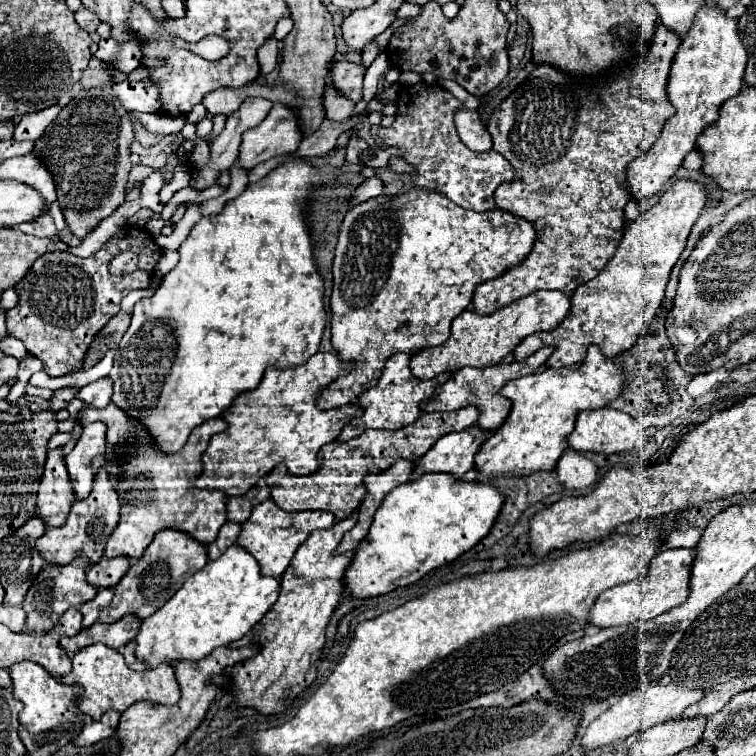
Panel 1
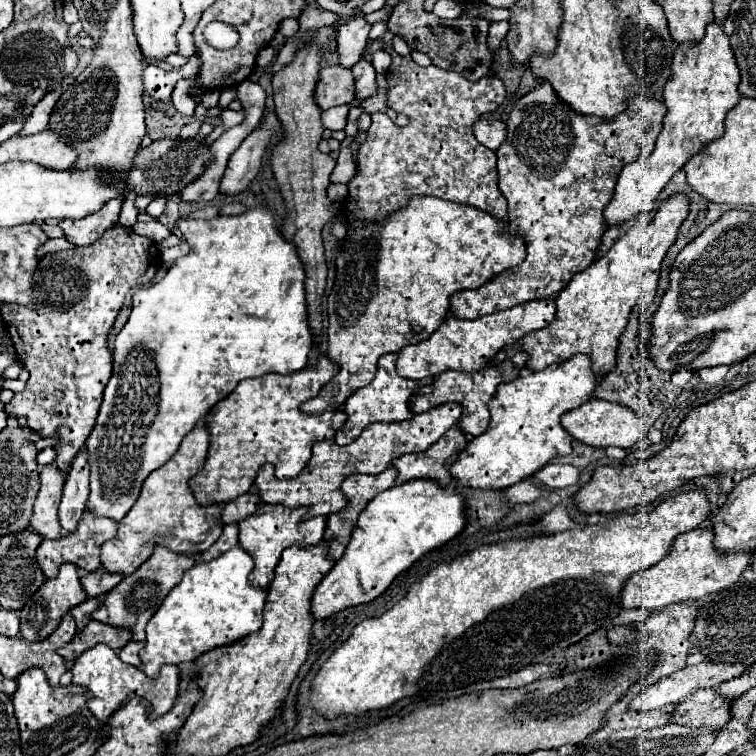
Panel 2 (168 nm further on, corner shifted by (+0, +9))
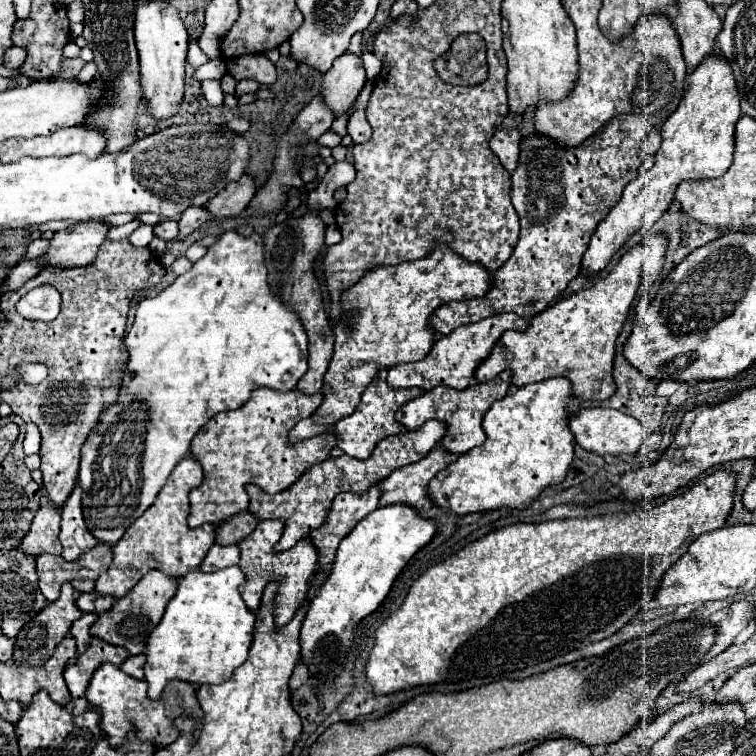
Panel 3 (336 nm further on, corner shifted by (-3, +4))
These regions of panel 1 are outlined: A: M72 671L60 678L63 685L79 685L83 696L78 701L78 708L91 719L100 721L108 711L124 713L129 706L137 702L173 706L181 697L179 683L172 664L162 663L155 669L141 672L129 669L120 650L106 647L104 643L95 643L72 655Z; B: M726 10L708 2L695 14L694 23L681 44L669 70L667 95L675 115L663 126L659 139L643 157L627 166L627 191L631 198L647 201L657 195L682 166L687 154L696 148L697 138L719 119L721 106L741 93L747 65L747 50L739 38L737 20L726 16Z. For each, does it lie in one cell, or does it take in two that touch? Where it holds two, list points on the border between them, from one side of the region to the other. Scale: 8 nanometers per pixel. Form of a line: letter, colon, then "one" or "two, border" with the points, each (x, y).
A: one
B: one

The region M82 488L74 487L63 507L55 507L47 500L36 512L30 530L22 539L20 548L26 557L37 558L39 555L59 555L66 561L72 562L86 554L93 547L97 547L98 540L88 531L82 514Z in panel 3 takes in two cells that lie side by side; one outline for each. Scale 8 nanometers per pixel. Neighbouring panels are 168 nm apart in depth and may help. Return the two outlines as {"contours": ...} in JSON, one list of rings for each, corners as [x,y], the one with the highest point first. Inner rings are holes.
{"contours":[[[[74,487],[68,500],[61,507],[61,531],[59,541],[62,547],[61,556],[72,562],[97,547],[98,540],[88,531],[82,514],[82,488]]],[[[46,500],[36,512],[30,530],[21,541],[21,551],[24,551],[26,557],[32,558],[43,554],[61,556],[60,531],[61,508]]]]}

